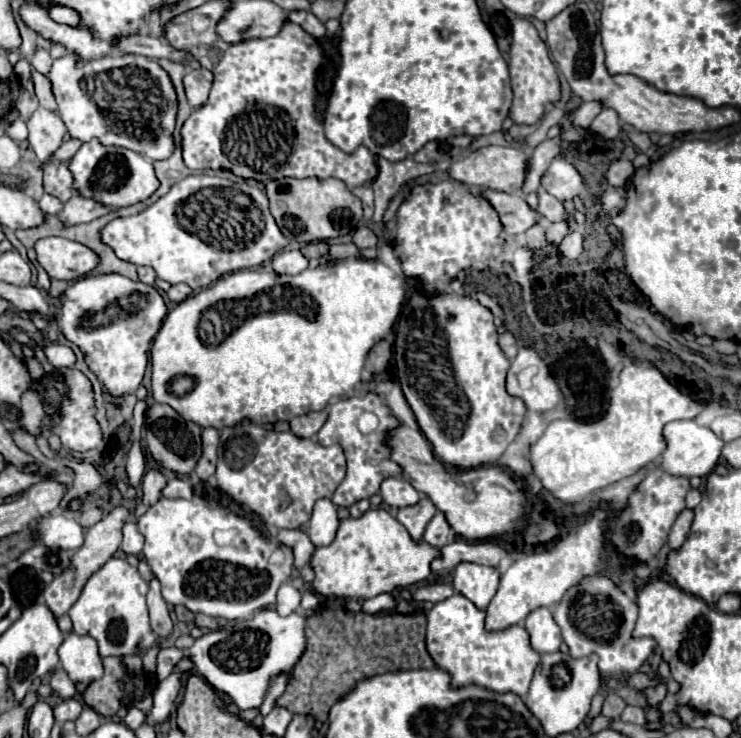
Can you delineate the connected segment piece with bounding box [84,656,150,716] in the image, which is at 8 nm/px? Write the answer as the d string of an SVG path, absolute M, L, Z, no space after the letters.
M116 656L104 658L104 676L90 682L84 692L84 702L102 716L114 716L122 702L130 702L148 692L150 678L142 674L128 676L122 660Z

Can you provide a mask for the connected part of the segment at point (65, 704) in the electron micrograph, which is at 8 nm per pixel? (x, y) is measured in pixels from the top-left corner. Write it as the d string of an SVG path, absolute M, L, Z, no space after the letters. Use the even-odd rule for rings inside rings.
M76 698L70 700L62 700L56 708L54 708L54 718L58 722L66 722L66 720L76 720L82 712L82 704Z

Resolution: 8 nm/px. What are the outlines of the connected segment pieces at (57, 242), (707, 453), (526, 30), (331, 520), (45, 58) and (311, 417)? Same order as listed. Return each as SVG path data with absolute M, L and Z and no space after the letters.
M42 238L34 250L40 266L58 280L78 280L98 264L98 256L90 248L66 238Z
M676 420L676 422L666 424L664 438L668 446L662 454L660 466L674 476L686 476L686 478L708 476L716 468L718 458L724 448L724 440L720 440L708 426L700 426L694 420Z
M522 16L514 18L511 22L511 46L508 62L510 78L512 78L512 92L514 92L514 104L510 110L510 118L514 124L526 124L532 126L540 122L546 114L548 104L554 104L560 100L560 80L558 70L554 62L550 60L548 48L542 42L538 30L534 24Z
M322 498L316 502L310 524L308 524L308 536L316 548L320 546L330 546L334 542L336 530L338 530L340 518L338 510L332 504L330 498Z
M38 50L38 52L34 54L34 58L32 58L32 66L34 66L38 72L48 74L50 68L52 68L52 58L50 58L50 54L48 54L46 50Z
M308 412L308 414L296 416L296 418L290 422L290 430L292 430L296 436L310 438L310 436L314 436L314 434L322 428L324 422L326 422L326 412Z

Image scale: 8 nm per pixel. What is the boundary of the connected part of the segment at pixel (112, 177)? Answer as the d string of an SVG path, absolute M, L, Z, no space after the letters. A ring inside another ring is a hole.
M90 140L82 144L76 156L70 160L70 172L74 176L74 190L80 196L94 198L104 206L124 208L132 206L144 198L148 198L158 188L158 178L154 174L154 166L148 158L134 150L104 146L100 140Z

